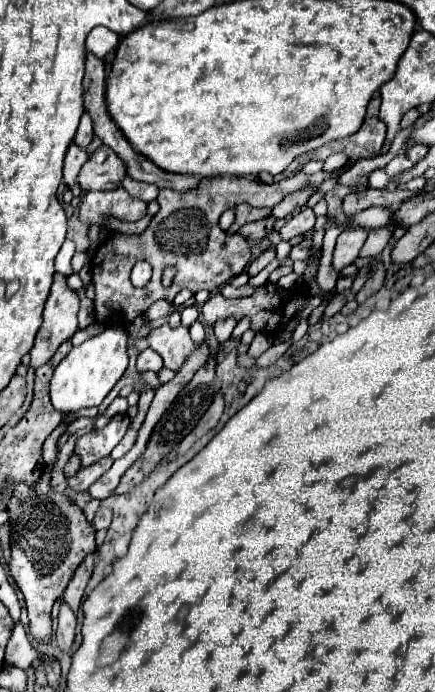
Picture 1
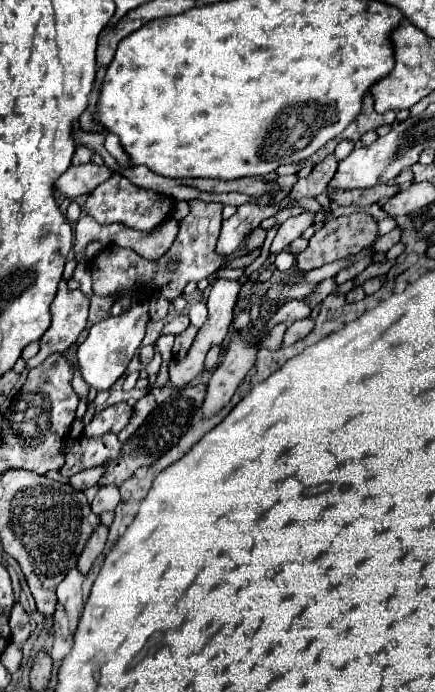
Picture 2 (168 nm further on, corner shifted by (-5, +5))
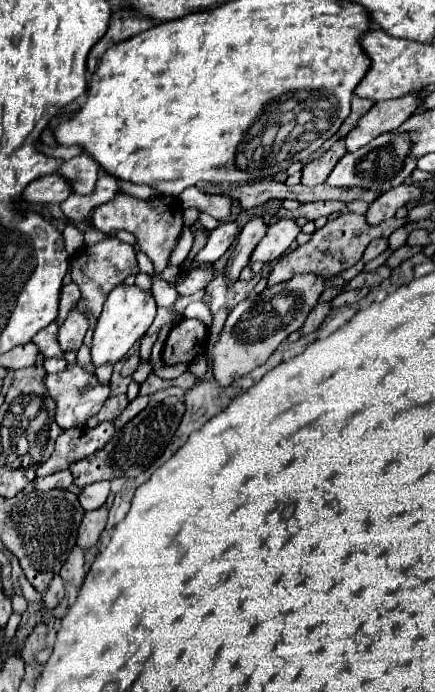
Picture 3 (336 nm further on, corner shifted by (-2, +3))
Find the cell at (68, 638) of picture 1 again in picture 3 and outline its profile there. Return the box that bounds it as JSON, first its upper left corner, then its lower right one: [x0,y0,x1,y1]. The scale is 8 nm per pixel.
[60,547,84,589]

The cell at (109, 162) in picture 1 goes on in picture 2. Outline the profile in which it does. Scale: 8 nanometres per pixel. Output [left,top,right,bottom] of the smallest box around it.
[55,163,111,199]

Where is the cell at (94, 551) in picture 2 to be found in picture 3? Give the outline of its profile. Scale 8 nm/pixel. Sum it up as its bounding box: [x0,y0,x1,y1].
[78,505,108,551]

